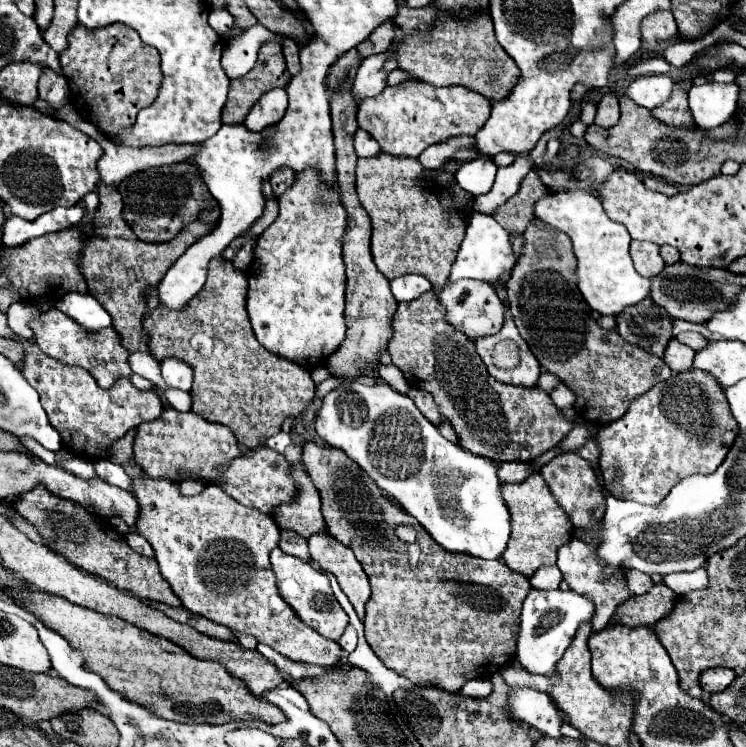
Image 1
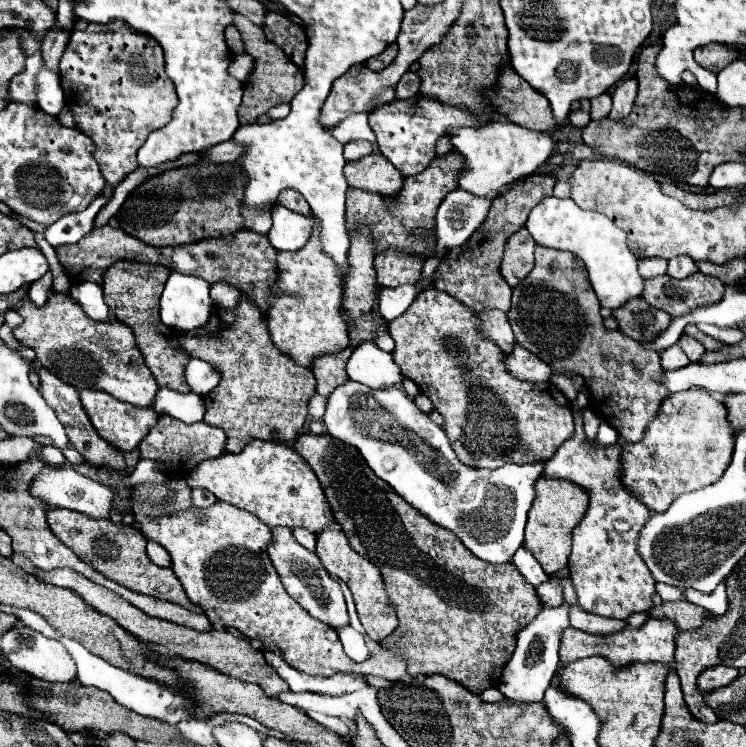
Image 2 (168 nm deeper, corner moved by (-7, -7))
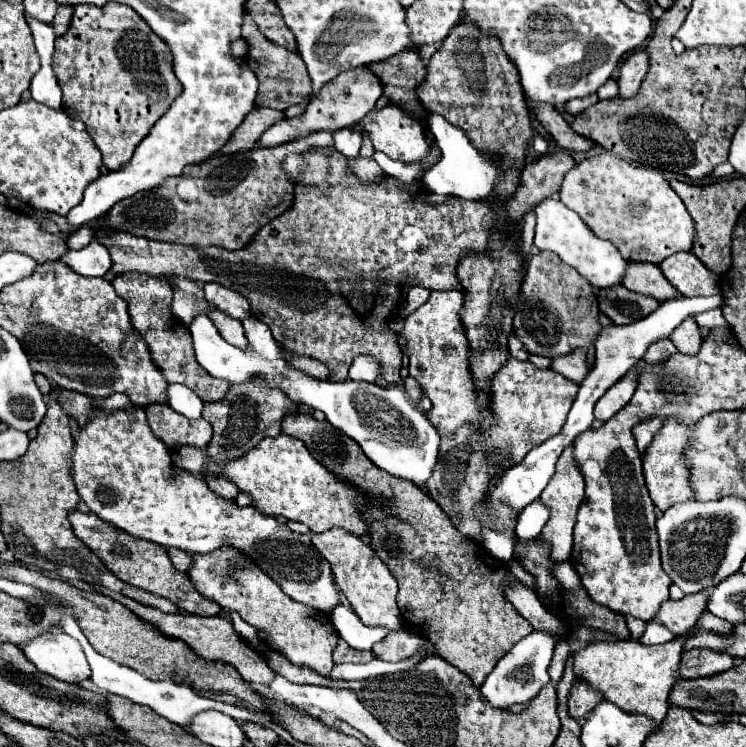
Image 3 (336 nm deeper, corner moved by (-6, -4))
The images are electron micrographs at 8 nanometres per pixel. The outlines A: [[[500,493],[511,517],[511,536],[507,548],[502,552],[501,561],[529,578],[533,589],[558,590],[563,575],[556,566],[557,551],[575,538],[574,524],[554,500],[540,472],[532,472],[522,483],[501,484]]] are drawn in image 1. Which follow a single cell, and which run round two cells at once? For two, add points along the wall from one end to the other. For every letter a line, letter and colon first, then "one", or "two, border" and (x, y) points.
A: two, border (555, 565), (540, 566), (528, 577)

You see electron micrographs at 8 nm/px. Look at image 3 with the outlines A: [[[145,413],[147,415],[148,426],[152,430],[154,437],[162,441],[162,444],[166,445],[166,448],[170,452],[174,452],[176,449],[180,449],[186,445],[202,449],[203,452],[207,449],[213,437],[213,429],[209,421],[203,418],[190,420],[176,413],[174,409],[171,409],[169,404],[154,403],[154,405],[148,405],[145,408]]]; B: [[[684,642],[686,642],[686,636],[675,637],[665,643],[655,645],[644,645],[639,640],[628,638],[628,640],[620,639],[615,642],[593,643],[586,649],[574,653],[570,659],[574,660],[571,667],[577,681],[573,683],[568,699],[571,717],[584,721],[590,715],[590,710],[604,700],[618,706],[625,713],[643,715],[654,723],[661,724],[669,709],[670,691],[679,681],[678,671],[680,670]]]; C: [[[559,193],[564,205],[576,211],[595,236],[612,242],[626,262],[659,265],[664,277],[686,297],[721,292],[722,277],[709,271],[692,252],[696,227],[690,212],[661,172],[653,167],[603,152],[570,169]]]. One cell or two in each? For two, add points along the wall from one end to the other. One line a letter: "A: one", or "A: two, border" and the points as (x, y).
A: one
B: two, border (577, 680), (583, 680), (603, 699)
C: two, border (691, 252), (673, 252), (658, 264)

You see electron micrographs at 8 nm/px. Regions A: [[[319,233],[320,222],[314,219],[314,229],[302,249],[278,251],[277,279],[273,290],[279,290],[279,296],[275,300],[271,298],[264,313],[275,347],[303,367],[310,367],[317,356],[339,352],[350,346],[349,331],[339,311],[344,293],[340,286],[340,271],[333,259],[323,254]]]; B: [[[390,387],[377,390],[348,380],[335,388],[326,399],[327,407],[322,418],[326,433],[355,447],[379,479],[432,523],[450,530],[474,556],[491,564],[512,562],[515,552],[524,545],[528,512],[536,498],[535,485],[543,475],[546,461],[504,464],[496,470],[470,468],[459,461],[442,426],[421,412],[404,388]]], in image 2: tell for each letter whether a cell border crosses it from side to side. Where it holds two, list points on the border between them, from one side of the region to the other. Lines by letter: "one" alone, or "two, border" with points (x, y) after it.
A: one
B: one

